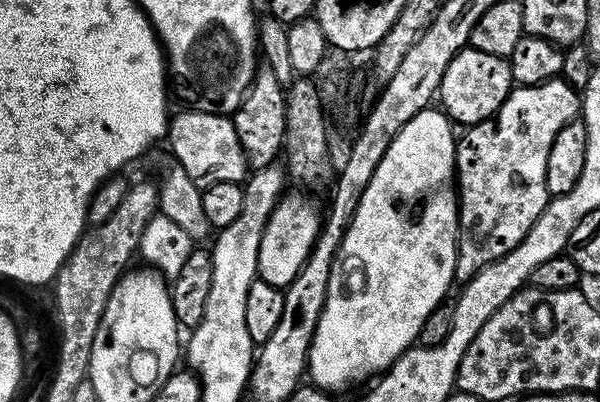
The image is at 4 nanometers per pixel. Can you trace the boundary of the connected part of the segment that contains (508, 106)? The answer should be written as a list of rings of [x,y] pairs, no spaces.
[[[558,78],[542,84],[522,84],[514,87],[508,98],[490,120],[464,129],[465,137],[457,140],[457,167],[455,183],[459,193],[457,209],[457,257],[455,277],[467,282],[476,272],[483,270],[491,262],[503,258],[535,226],[539,214],[551,197],[547,190],[547,154],[551,154],[551,142],[555,134],[563,130],[571,121],[578,119],[581,111],[581,96],[566,80]]]

